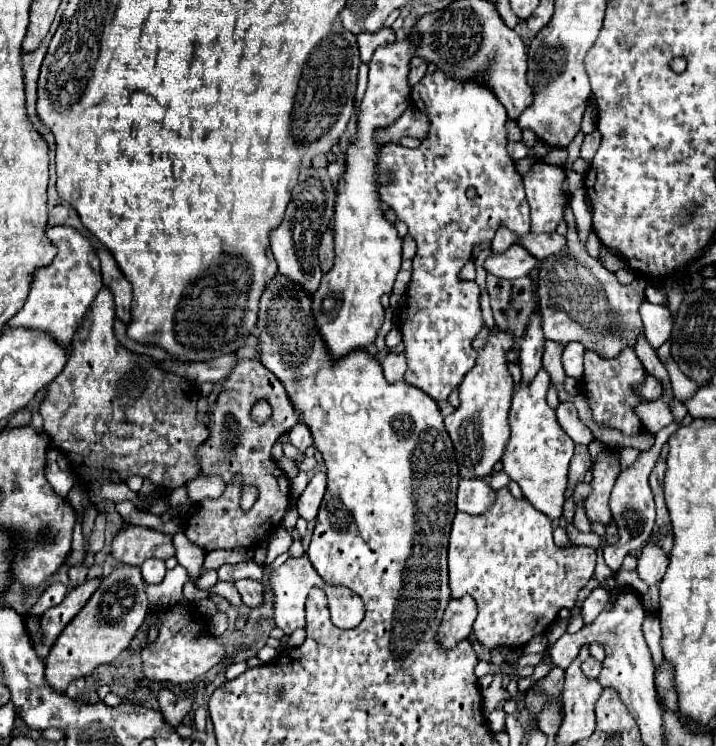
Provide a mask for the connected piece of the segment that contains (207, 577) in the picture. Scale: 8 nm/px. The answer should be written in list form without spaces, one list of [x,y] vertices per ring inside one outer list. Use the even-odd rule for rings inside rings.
[[[215,570],[203,574],[203,576],[195,582],[195,586],[201,588],[201,590],[211,590],[215,584],[217,584],[217,572],[215,572]]]

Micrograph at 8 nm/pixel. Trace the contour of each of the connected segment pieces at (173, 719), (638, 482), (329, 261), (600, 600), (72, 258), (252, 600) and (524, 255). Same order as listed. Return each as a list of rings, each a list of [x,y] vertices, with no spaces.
[[[161,686],[159,694],[157,694],[157,702],[161,706],[161,714],[165,718],[165,722],[173,728],[177,728],[183,718],[189,714],[191,710],[191,700],[187,698],[181,698],[181,696],[175,696],[167,686]]]
[[[671,423],[669,426],[664,427],[655,435],[655,444],[651,450],[647,452],[641,452],[639,460],[623,470],[613,486],[613,492],[611,492],[611,500],[609,500],[609,506],[613,510],[613,518],[615,518],[615,524],[619,528],[619,544],[617,546],[605,546],[603,548],[603,558],[605,558],[605,564],[613,570],[619,570],[623,558],[629,554],[629,552],[635,552],[639,548],[645,546],[651,530],[653,530],[653,524],[655,524],[655,502],[653,502],[653,492],[651,492],[651,486],[649,486],[649,474],[659,458],[659,452],[661,447],[667,442],[669,436],[679,429],[679,425]]]
[[[327,230],[321,238],[321,246],[319,246],[319,266],[325,272],[329,272],[333,268],[333,260],[335,260],[335,252],[333,252],[333,230]]]
[[[591,592],[591,594],[585,598],[585,602],[583,602],[583,606],[581,606],[581,616],[583,616],[585,626],[591,624],[591,622],[597,618],[597,614],[603,610],[607,598],[609,598],[607,592]]]
[[[69,226],[47,228],[47,238],[59,248],[59,252],[49,266],[37,268],[33,272],[25,306],[19,310],[17,316],[13,316],[5,324],[5,330],[17,328],[17,326],[27,330],[39,330],[43,334],[49,334],[59,346],[63,346],[65,356],[71,356],[73,336],[81,326],[89,306],[93,304],[99,290],[103,288],[99,262],[97,262],[97,256],[93,254],[91,242],[85,236],[81,236],[75,228],[69,228]]]
[[[235,580],[235,588],[247,606],[259,606],[263,600],[263,586],[255,580]]]
[[[513,244],[503,254],[489,256],[485,260],[485,270],[507,280],[515,280],[527,276],[533,268],[537,268],[537,258],[533,258],[521,244]]]

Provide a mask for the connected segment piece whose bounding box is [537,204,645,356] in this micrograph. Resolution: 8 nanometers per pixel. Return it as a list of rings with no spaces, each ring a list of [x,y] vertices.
[[[571,204],[565,206],[563,218],[569,228],[567,248],[563,254],[545,258],[539,264],[537,298],[541,304],[543,334],[547,340],[555,340],[559,344],[581,342],[587,350],[593,350],[601,356],[617,356],[625,346],[633,348],[637,334],[643,332],[637,308],[645,292],[645,280],[635,280],[627,286],[619,284],[613,272],[603,268],[599,260],[591,258],[587,250],[581,248]]]

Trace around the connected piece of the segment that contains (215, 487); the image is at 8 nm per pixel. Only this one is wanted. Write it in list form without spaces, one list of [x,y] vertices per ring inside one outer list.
[[[199,476],[199,478],[193,478],[185,484],[187,488],[187,496],[193,500],[193,502],[199,502],[203,498],[211,498],[211,496],[221,496],[223,490],[225,490],[225,484],[221,478],[217,476]]]

